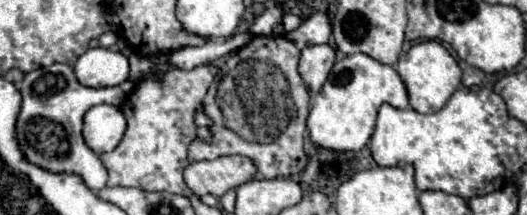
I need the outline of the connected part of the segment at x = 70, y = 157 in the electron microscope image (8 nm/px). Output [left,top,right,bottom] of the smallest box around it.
[16,63,142,193]

